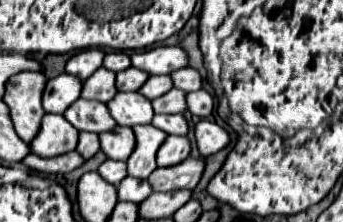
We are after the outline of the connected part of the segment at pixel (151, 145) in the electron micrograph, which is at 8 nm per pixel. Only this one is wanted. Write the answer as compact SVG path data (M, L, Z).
M151 124L135 126L133 132L135 132L135 152L131 152L131 156L127 158L127 174L143 180L157 168L155 154L167 134Z

